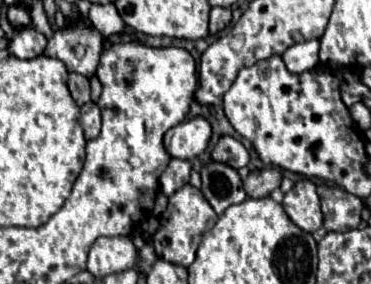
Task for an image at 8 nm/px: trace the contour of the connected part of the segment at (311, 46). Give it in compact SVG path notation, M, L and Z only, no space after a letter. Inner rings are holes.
M317 39L307 41L307 43L297 43L283 53L283 63L289 69L289 73L303 73L317 65L317 61L319 61L317 53L319 53Z

